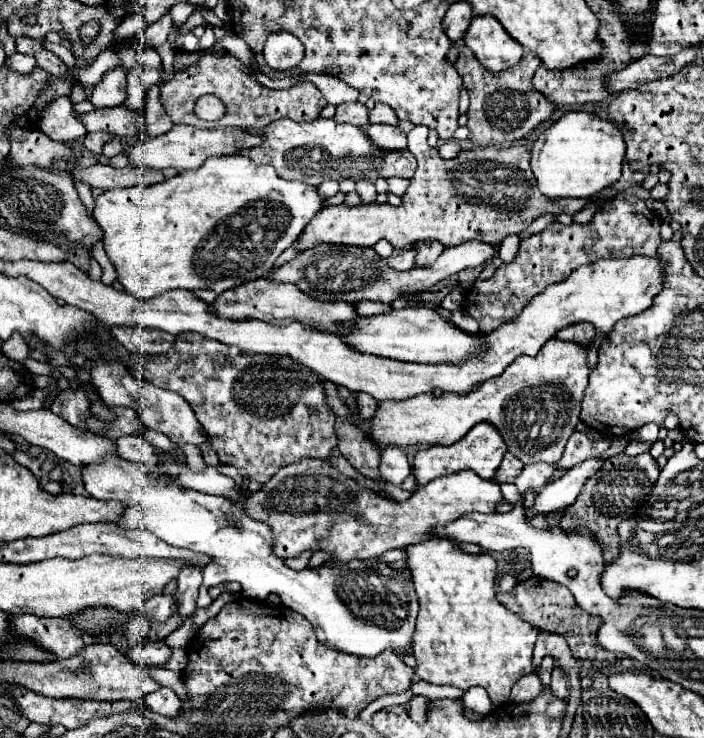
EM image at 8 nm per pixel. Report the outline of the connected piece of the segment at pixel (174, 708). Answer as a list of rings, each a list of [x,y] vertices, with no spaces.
[[[160,687],[158,691],[154,691],[146,697],[144,705],[164,717],[176,717],[182,707],[182,701],[178,699],[178,695],[170,687]]]

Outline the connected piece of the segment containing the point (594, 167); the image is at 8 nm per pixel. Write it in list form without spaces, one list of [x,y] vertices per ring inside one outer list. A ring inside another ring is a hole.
[[[570,111],[540,133],[532,147],[532,171],[542,195],[592,199],[620,179],[624,159],[622,133],[610,123],[584,111]]]

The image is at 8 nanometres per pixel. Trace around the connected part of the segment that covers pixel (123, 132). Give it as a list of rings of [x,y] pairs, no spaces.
[[[112,107],[112,109],[96,109],[92,113],[80,115],[86,125],[86,131],[106,131],[118,137],[132,137],[140,131],[140,121],[134,121],[134,113],[126,107]]]

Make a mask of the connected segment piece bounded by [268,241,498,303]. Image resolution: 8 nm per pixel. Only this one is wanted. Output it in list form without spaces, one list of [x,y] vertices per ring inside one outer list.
[[[470,241],[458,247],[446,247],[432,267],[412,267],[410,271],[396,271],[386,263],[386,259],[378,257],[378,253],[372,247],[342,247],[334,243],[320,243],[320,245],[314,245],[310,251],[298,253],[292,261],[284,263],[282,267],[272,269],[268,273],[268,279],[276,283],[294,283],[300,287],[302,293],[322,301],[340,299],[340,301],[356,303],[366,299],[366,301],[392,303],[398,297],[426,291],[432,285],[442,283],[446,277],[462,269],[480,267],[486,261],[490,261],[496,253],[498,253],[498,247],[490,247],[490,243]]]

